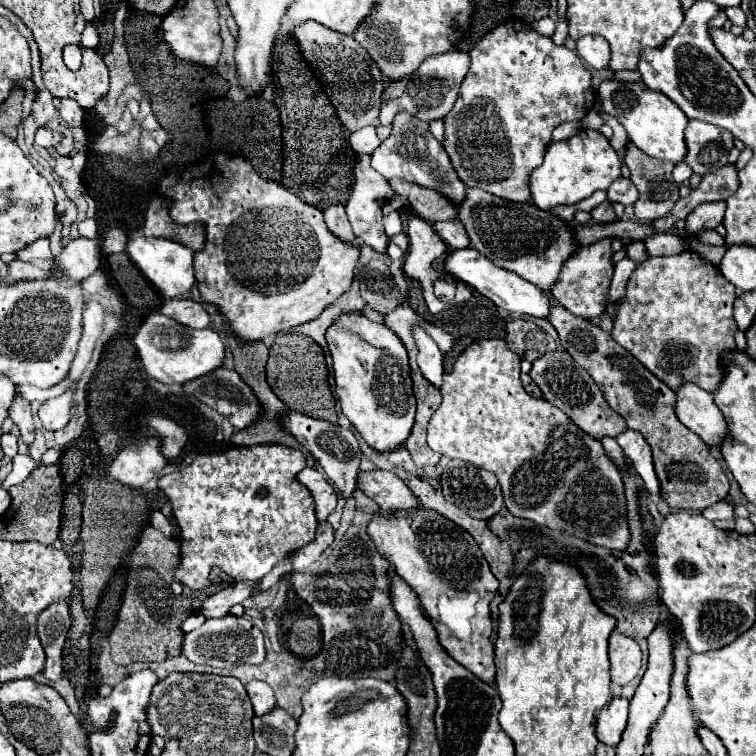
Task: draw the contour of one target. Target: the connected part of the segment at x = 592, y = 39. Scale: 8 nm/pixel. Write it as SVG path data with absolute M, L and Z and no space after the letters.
M585 35L585 37L581 37L577 41L577 53L593 69L605 69L605 67L609 67L611 49L609 49L609 43L605 43L603 37L597 37L597 35Z

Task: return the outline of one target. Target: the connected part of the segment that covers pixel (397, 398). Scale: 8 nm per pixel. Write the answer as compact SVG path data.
M345 313L341 315L325 333L333 371L335 371L335 393L339 397L339 405L343 415L355 425L361 437L367 441L369 447L377 451L393 451L405 443L409 431L415 423L415 397L411 389L409 377L409 357L401 339L385 325L367 319L363 313Z

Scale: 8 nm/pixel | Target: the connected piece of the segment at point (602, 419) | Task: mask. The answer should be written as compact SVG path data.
M551 351L551 353L545 353L543 357L539 357L533 363L529 377L537 383L543 397L551 405L559 407L577 427L581 427L593 439L601 441L603 437L617 437L619 433L623 433L627 429L625 419L607 405L607 401L605 401L603 393L599 391L599 387L595 385L595 381L589 377L589 373L581 365L577 365L573 361L573 357L567 351Z

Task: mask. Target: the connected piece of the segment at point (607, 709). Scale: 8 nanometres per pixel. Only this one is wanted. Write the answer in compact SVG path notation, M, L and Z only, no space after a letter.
M615 697L599 711L597 739L601 743L617 747L617 743L621 741L621 733L627 725L627 709L629 709L629 701L623 697Z

